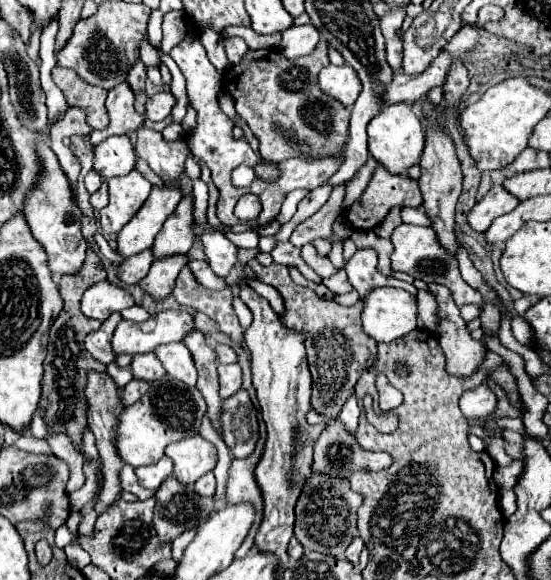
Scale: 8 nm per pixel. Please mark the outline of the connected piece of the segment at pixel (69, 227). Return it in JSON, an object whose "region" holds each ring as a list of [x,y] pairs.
{"region":[[[39,144],[39,154],[43,158],[43,174],[37,188],[31,190],[27,196],[27,206],[25,206],[27,224],[31,228],[31,234],[41,242],[41,246],[47,252],[47,264],[51,274],[57,276],[75,274],[81,270],[87,250],[87,242],[81,234],[81,208],[73,202],[67,176],[63,174],[53,150],[49,146]]]}

